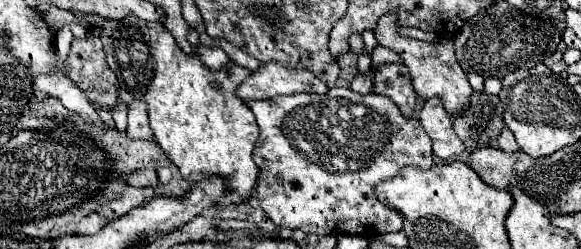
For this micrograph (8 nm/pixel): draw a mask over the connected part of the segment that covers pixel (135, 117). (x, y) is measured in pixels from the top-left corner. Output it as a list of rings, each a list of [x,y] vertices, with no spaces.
[[[135,101],[131,107],[129,107],[129,127],[127,127],[127,137],[129,139],[153,139],[153,131],[149,127],[149,113],[147,113],[147,107],[145,103],[141,101]]]

